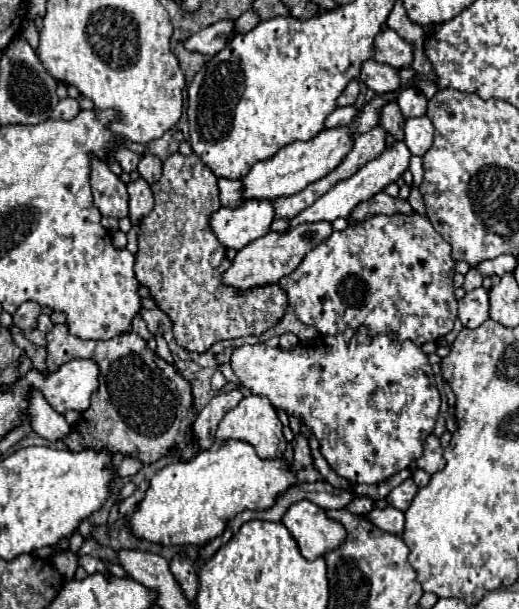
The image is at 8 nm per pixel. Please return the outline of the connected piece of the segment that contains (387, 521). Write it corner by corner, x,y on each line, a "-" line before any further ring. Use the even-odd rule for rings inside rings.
388,505
386,509
374,509
368,513
368,519
382,531
394,533
394,535
402,535
404,531
404,513
394,509
392,505

